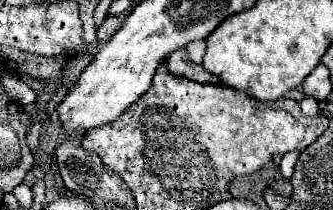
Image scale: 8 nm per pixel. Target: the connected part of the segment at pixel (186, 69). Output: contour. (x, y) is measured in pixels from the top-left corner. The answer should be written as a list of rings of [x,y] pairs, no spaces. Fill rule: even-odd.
[[[186,49],[174,51],[166,61],[168,61],[168,69],[172,75],[182,75],[182,77],[188,77],[188,79],[198,81],[198,83],[214,83],[214,85],[220,83],[220,79],[216,79],[216,75],[208,73],[202,65],[192,63]]]

